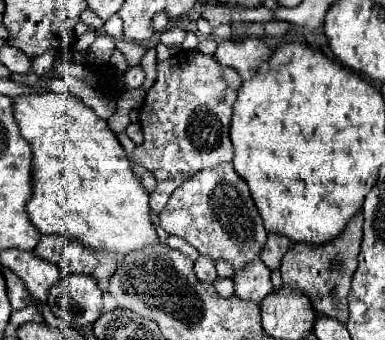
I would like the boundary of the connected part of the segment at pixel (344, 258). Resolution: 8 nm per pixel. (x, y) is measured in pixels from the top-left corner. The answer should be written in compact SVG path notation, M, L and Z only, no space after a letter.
M357 211L347 227L329 243L309 245L309 243L291 243L281 261L283 283L291 289L303 291L317 313L339 319L341 323L349 321L349 303L347 295L351 289L351 279L357 269L357 255L363 237L363 213Z

